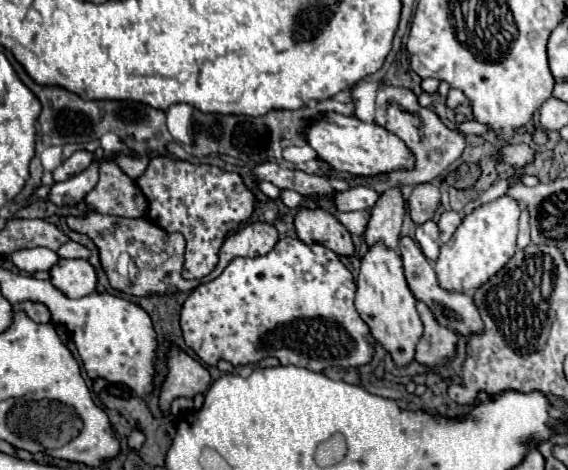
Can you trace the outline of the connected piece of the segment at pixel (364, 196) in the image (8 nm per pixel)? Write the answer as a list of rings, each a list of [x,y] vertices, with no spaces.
[[[352,187],[336,195],[338,211],[358,211],[358,209],[372,209],[378,201],[378,193],[370,187]]]

